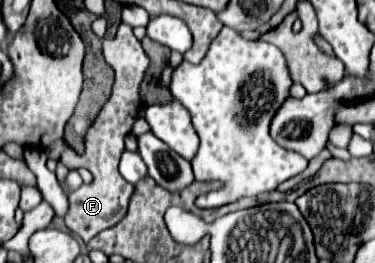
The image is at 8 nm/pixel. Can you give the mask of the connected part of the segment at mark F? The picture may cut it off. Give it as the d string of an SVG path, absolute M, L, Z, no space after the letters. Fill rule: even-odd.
M124 22L120 24L116 38L104 40L104 42L112 42L114 50L118 50L118 52L114 52L110 46L104 46L104 60L112 66L114 76L116 76L114 86L112 86L112 94L84 136L84 146L86 146L84 154L76 154L72 148L66 148L60 156L60 160L68 168L82 168L84 166L94 176L90 184L82 184L76 192L72 192L68 196L70 198L70 210L66 212L66 226L70 228L70 232L78 232L78 236L86 244L96 234L100 234L102 230L116 226L128 210L128 202L130 202L130 196L134 192L134 186L122 178L122 174L118 172L118 162L120 162L120 154L124 150L124 134L130 132L134 120L138 118L138 110L142 108L142 100L138 94L140 74L136 74L136 62L148 62L148 56L144 54L140 40L134 36L132 28ZM122 60L136 60L136 62L122 62Z

